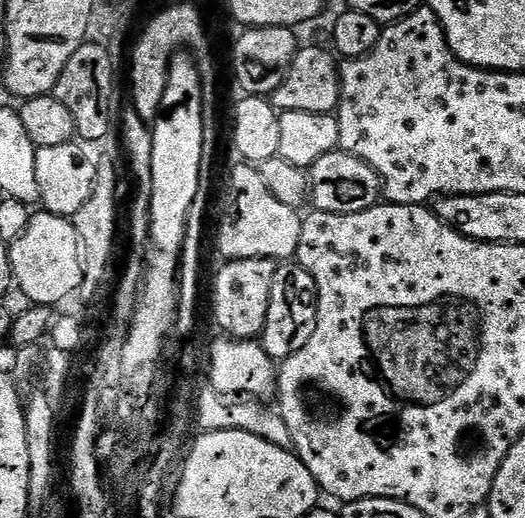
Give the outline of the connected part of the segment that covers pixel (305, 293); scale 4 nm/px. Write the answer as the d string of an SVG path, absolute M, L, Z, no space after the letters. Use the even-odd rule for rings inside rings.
M279 264L276 275L272 279L268 319L260 334L260 343L264 347L264 351L276 363L281 363L287 357L296 355L296 351L300 351L300 347L304 347L308 343L308 339L312 339L312 331L316 331L317 318L318 288L316 279L312 279L312 275L308 275L308 271L303 265Z

